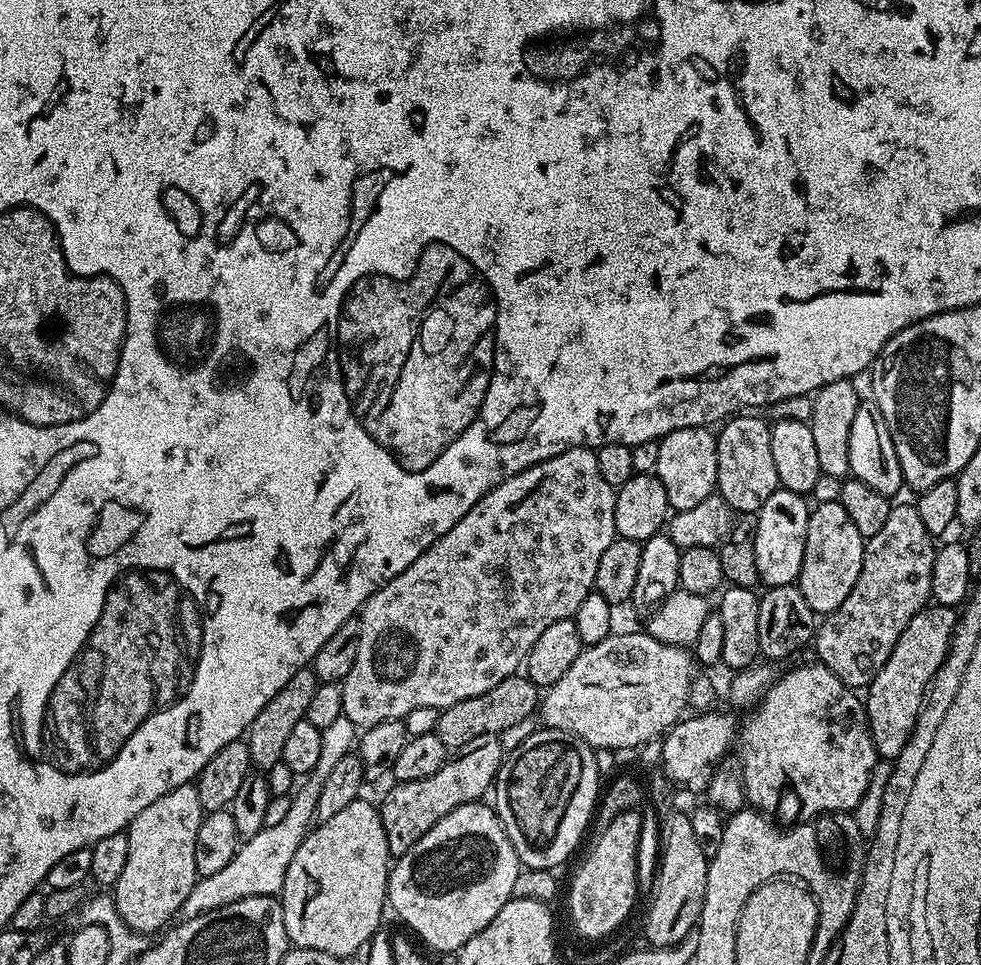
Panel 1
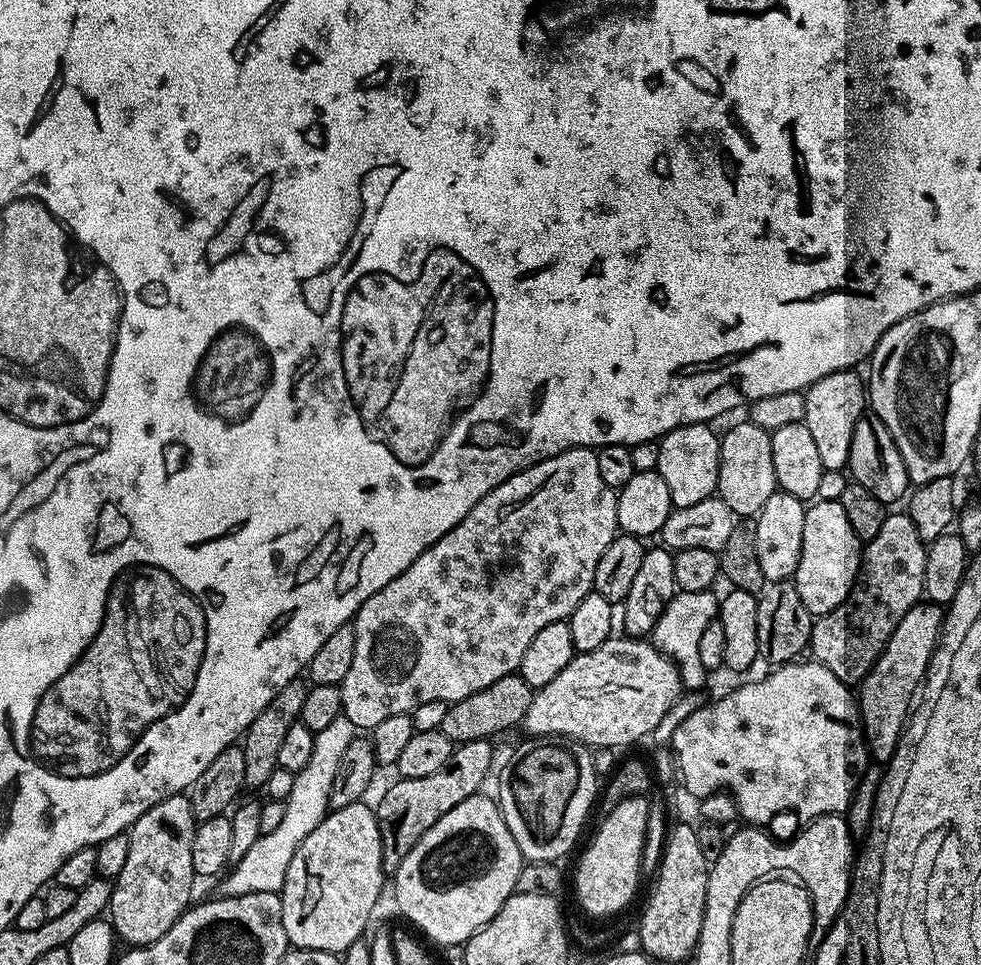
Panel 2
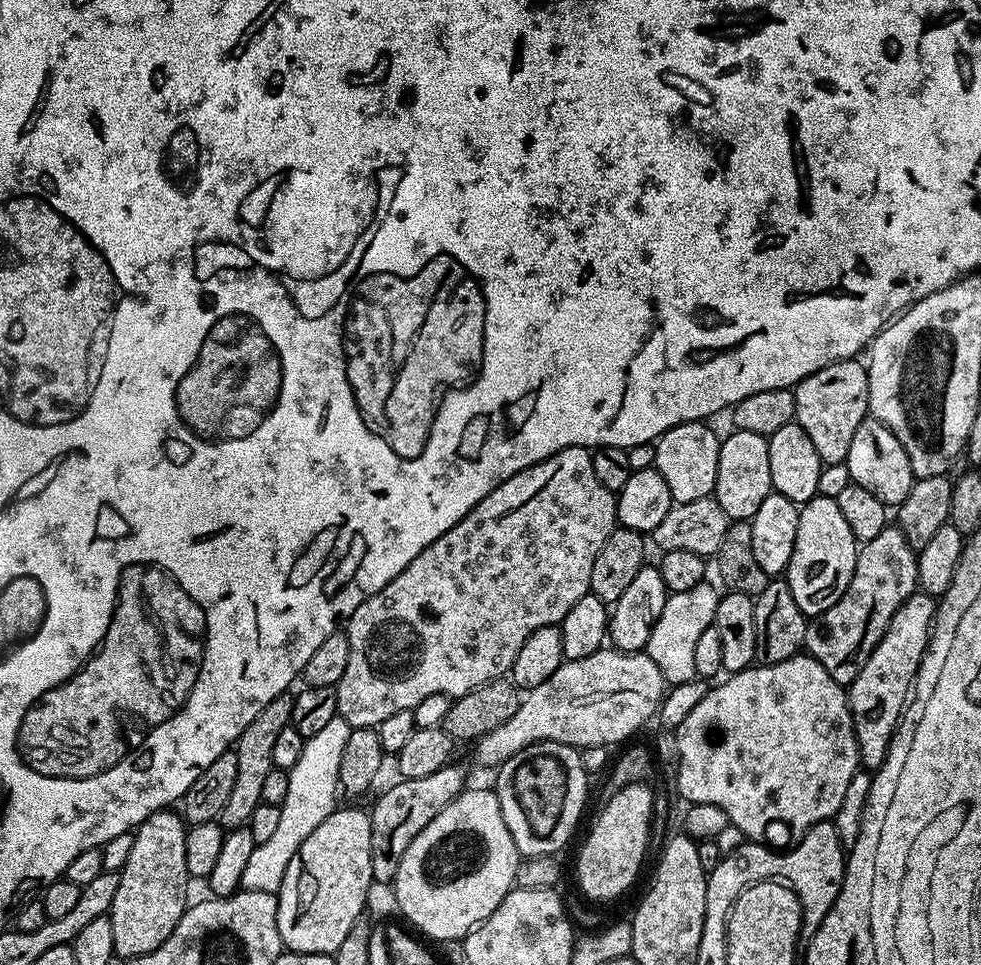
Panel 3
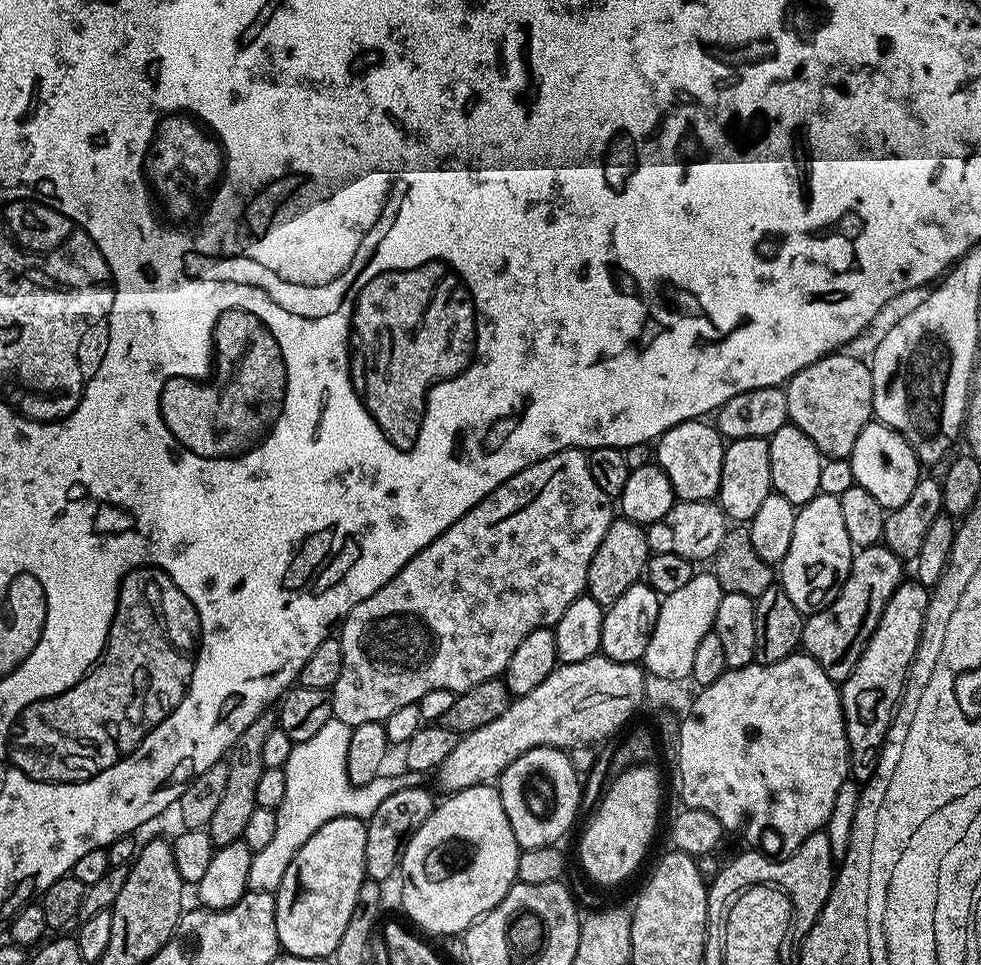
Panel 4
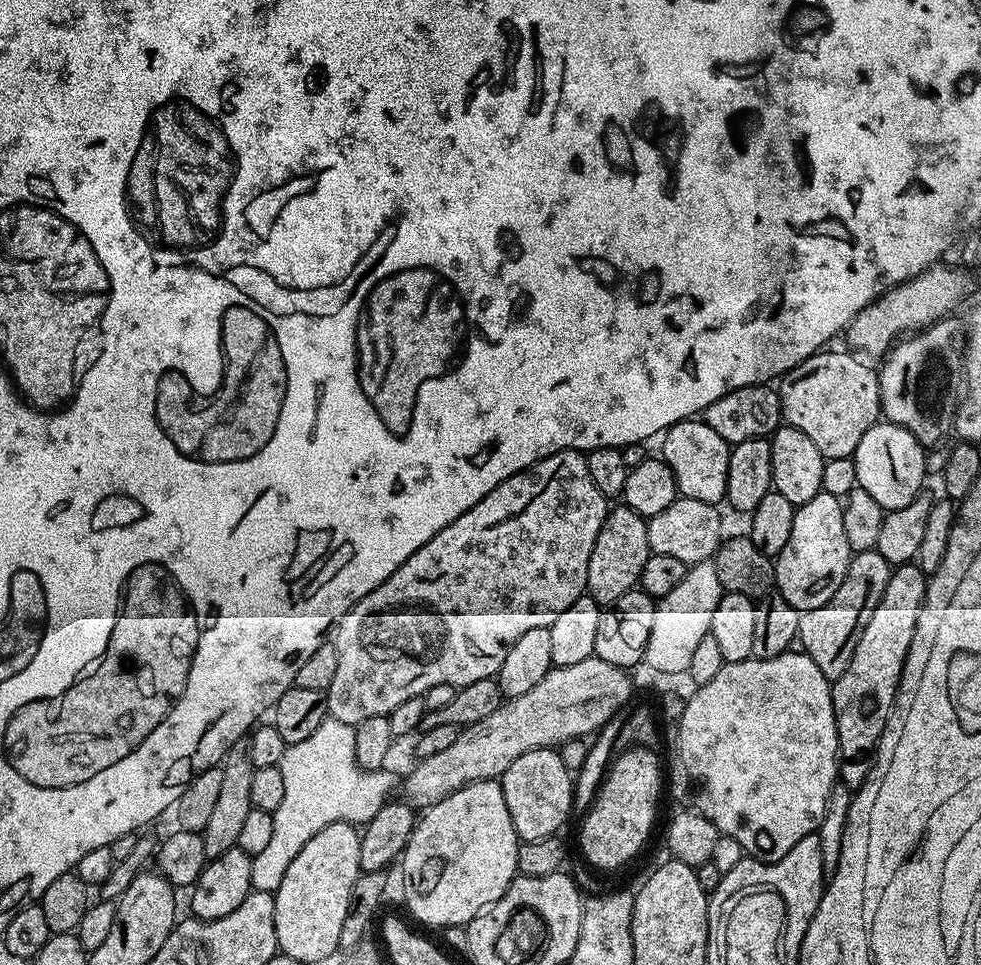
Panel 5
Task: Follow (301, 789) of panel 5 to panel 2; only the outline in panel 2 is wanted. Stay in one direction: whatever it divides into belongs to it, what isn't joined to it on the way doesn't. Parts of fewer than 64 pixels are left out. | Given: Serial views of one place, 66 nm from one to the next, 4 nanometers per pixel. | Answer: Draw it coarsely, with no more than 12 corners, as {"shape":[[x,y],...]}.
{"shape":[[340,715],[316,733],[282,822],[223,877],[225,896],[284,889],[290,858],[330,809],[358,734]]}

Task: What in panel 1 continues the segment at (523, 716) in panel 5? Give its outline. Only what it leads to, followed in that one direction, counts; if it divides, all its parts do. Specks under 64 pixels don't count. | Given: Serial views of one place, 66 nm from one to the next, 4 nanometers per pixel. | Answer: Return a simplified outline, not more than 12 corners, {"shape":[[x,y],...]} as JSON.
{"shape":[[644,630],[587,645],[543,727],[636,750],[685,715],[693,653]]}

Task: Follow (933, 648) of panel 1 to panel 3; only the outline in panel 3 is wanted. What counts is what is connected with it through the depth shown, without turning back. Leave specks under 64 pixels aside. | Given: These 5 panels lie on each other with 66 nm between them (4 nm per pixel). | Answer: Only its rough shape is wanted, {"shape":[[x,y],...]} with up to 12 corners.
{"shape":[[937,597],[898,606],[847,685],[860,762],[880,768],[910,699]]}

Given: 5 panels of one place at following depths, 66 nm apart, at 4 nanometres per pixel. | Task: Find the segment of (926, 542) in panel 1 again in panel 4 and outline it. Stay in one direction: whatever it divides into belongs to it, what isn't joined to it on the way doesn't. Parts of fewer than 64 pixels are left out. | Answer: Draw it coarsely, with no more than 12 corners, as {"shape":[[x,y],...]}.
{"shape":[[883,543],[859,549],[838,598],[805,619],[803,651],[850,678],[902,582]]}

